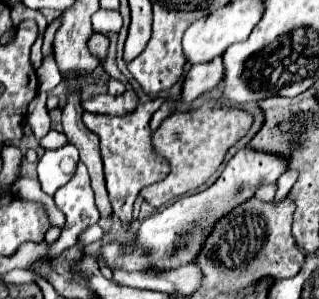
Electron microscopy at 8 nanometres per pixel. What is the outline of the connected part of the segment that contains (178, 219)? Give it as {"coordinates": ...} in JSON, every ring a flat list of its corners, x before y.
{"coordinates":[[243,148,239,150,225,166,225,170,221,172,221,176,217,178,217,182,213,186,209,186,203,192,191,194,191,196,183,196,177,202,173,202,171,206,155,212,153,216,149,216,141,228,139,234,135,238,133,250,127,254,123,250,121,244,107,244,103,246,103,258,105,264,111,270,127,270,127,272,137,272,137,270,145,270,145,268,159,268,159,270,169,270,169,268,177,268,183,264,193,264,205,238,209,236,213,224,229,214,235,206,243,204,245,200,249,200,255,190,261,184,271,184,277,182,277,178,289,168,289,158,287,156,277,156,271,152,263,152,263,150,253,150,253,148]]}

